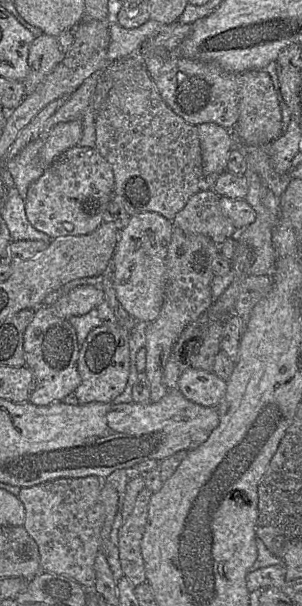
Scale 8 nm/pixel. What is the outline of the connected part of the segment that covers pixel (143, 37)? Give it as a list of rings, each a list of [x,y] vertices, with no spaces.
[[[149,19],[143,25],[127,29],[116,23],[109,23],[110,44],[107,52],[108,61],[116,61],[128,56],[136,55],[140,47],[154,36],[172,31],[175,23],[162,24]]]

